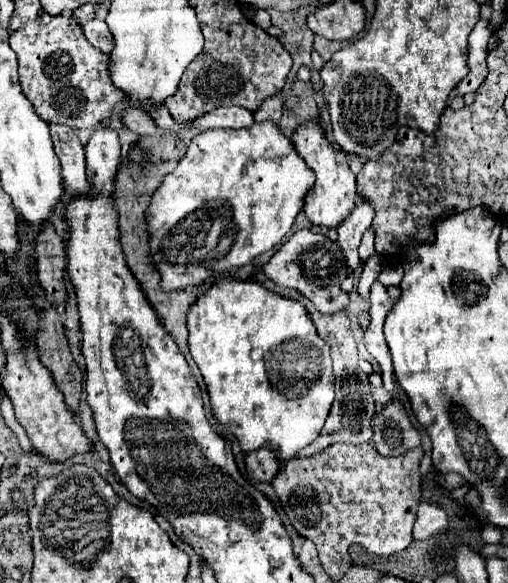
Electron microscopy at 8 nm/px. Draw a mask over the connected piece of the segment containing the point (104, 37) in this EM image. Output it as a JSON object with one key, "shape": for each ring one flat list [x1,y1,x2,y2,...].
{"shape":[[91,19,91,21,83,23,81,27,83,27,83,35,87,37,87,41,89,41,93,47,101,49,103,53,107,53,109,49,113,49,113,47,111,47,111,45,113,45,113,41,111,41,111,33,109,33,105,21]]}

